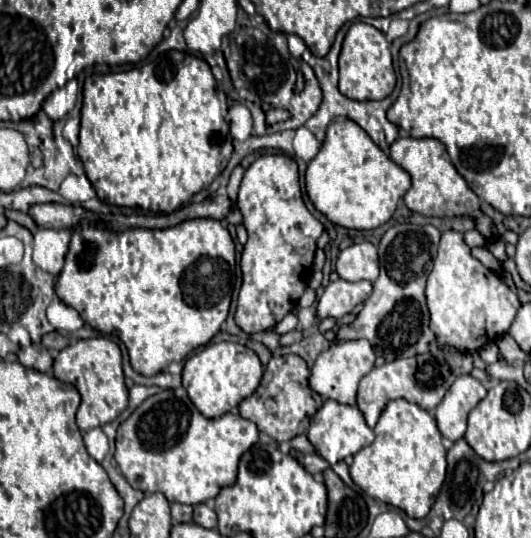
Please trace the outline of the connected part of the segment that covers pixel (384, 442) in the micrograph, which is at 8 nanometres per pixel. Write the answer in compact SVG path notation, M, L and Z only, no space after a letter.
M392 400L386 404L378 424L376 440L354 454L350 476L368 496L404 510L410 518L424 518L446 476L446 450L436 420L420 406L408 400Z

